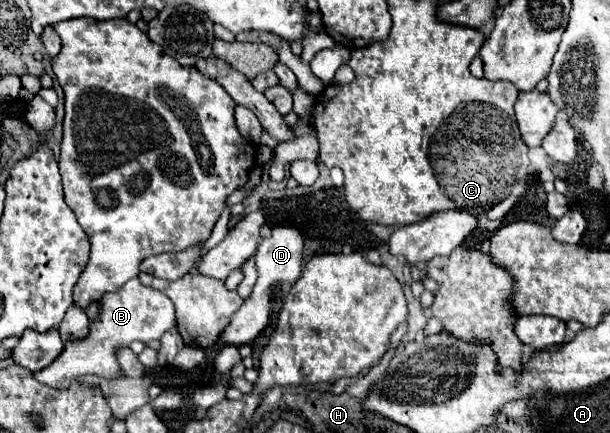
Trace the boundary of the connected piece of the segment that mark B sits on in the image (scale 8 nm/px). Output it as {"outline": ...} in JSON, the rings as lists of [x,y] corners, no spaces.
{"outline":[[[130,279],[114,293],[104,293],[100,299],[98,319],[90,321],[88,335],[82,339],[68,339],[64,345],[64,351],[58,355],[58,359],[48,365],[48,369],[42,369],[40,373],[34,373],[38,381],[44,385],[66,389],[70,385],[70,379],[80,375],[98,375],[102,379],[120,379],[124,377],[116,353],[120,347],[128,347],[132,341],[148,343],[154,339],[160,339],[168,329],[176,325],[174,319],[174,307],[164,297],[164,293],[146,287],[140,283],[140,279]]]}

